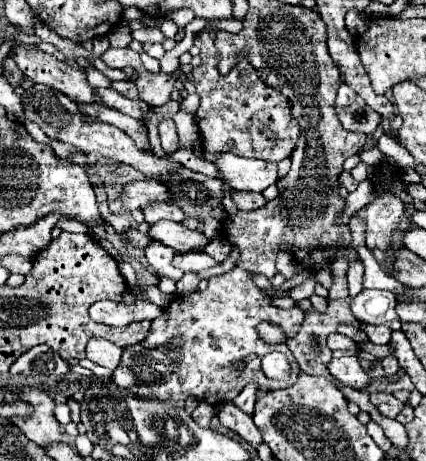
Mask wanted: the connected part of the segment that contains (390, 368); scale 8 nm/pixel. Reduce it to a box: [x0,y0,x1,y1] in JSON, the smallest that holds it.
[381,346,400,376]

